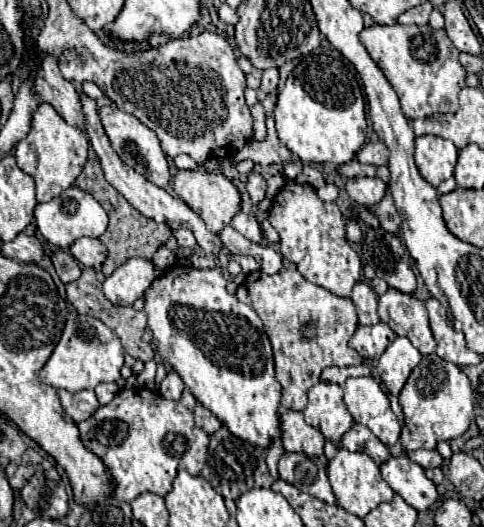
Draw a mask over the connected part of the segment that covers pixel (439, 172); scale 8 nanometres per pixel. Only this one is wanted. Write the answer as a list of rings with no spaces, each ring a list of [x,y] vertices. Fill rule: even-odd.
[[[434,135],[416,137],[414,159],[416,159],[420,175],[430,185],[438,187],[442,181],[452,177],[456,157],[458,157],[458,151],[452,141],[442,139],[442,137],[434,137]]]

